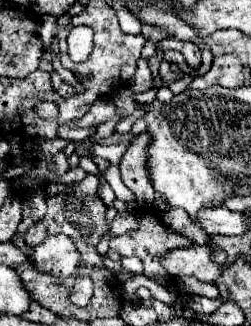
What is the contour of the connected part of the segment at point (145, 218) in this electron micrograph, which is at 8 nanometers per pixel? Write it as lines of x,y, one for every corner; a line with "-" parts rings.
139,210
139,212
135,214
135,220
137,220
139,228
137,228
137,230
129,230
127,234
123,234
122,236
117,236
115,240
109,242
109,248
117,250
121,256
137,256
137,258
141,258
141,262
143,262
143,266
145,266
145,276
147,276
147,278
155,280
157,276
163,276
163,278
169,278
171,284
173,284
173,278
171,278
171,276
165,272
165,268
161,266
161,260
163,260
171,250
175,250
175,248
187,248
187,246
191,246
193,242
191,242
181,230
175,230
173,226
165,224
157,212
141,212
141,210

